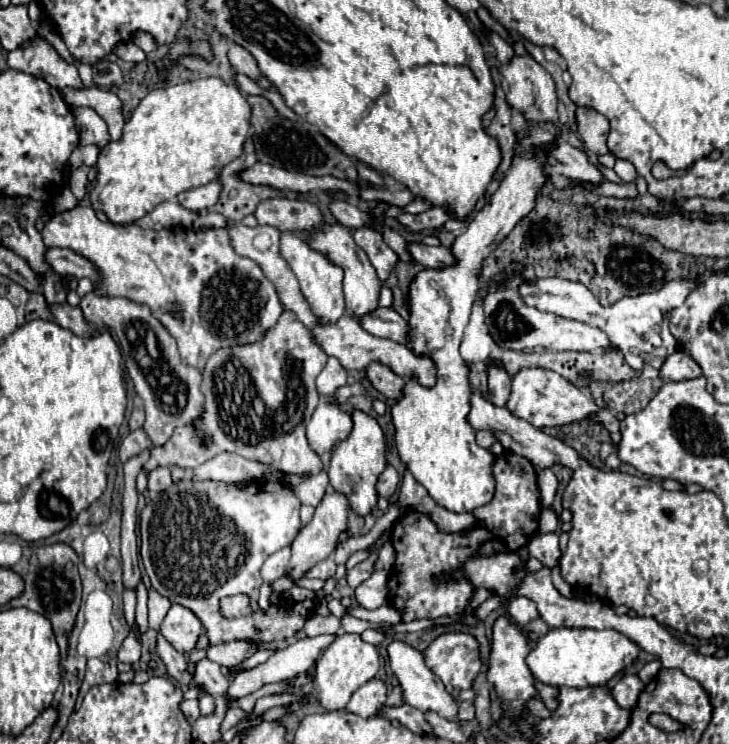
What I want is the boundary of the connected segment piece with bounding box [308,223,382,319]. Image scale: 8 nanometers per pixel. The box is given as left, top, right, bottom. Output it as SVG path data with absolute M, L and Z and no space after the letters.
M322 225L310 239L308 245L324 255L336 265L344 269L344 295L346 295L346 313L354 319L364 317L364 313L372 313L372 309L378 309L378 297L380 297L380 279L376 277L376 269L372 269L372 263L368 261L366 253L356 245L352 239L350 229L344 225Z

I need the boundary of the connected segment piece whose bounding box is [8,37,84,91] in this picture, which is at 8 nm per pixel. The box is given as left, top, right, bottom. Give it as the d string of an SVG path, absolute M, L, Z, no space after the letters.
M36 37L34 41L26 43L24 47L26 49L20 47L16 51L8 53L8 67L10 69L40 77L40 79L48 81L48 85L52 85L58 91L62 91L66 87L84 89L84 83L78 75L78 69L74 65L66 63L52 49L52 45L46 39Z

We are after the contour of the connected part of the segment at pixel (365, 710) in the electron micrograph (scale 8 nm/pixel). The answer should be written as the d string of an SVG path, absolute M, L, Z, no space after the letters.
M372 679L352 695L350 703L346 705L346 711L360 717L378 717L384 703L386 703L386 685L380 679Z

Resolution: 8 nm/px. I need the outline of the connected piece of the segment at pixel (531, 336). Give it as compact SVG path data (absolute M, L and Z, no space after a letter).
M510 277L502 289L498 285L492 285L490 293L484 299L484 315L486 315L486 325L490 329L490 335L502 349L514 349L514 351L524 351L524 349L534 349L534 347L544 347L550 351L610 351L612 345L608 341L608 335L600 331L598 327L586 325L582 321L572 321L564 319L552 313L542 313L534 307L524 305L518 293L518 285L522 279Z

